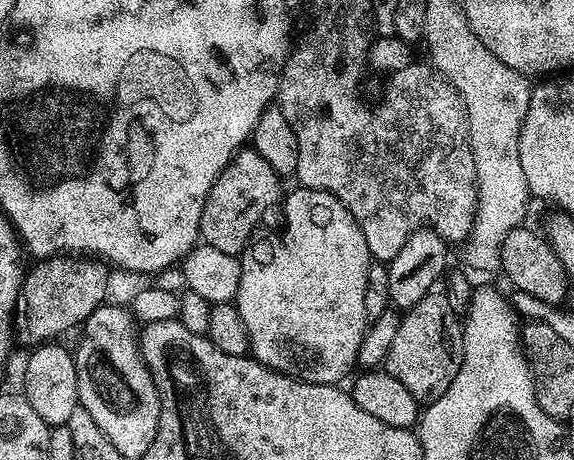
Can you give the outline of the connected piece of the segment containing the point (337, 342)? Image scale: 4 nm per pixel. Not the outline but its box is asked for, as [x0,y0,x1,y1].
[235,187,371,385]

